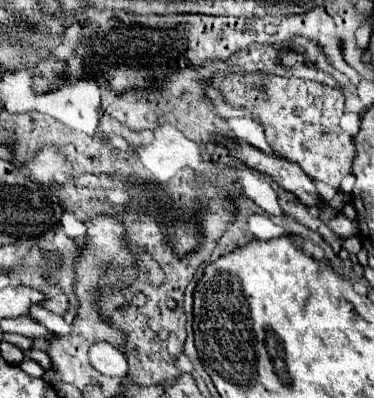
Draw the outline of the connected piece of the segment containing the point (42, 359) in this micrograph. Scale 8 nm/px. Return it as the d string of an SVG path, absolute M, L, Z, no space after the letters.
M31 348L31 350L27 350L25 352L25 356L29 356L29 358L35 358L45 370L51 370L53 366L51 366L51 358L49 358L49 354L45 352L45 350L37 350L37 348Z

